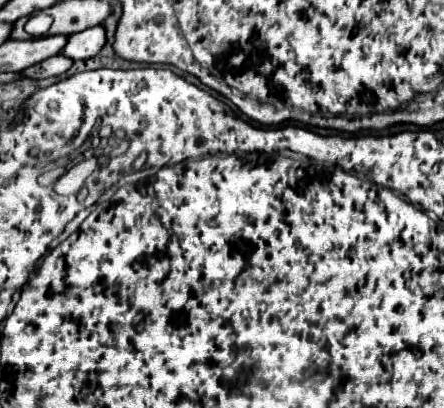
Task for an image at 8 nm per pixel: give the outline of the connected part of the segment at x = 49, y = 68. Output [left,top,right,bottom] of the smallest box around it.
[21,55,73,79]

